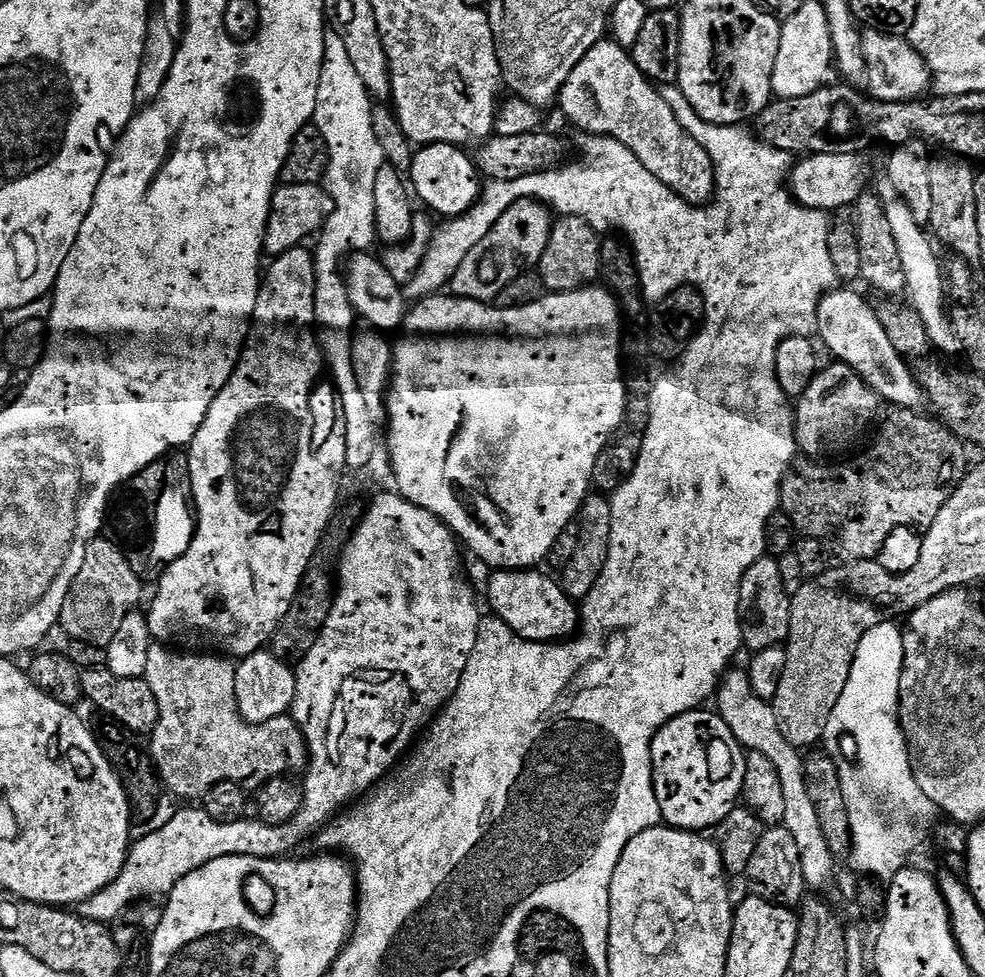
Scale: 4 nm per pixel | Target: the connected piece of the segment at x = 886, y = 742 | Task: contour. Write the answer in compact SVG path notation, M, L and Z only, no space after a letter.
M889 622L874 626L874 630L866 630L856 647L854 662L850 666L850 678L838 698L838 706L834 706L830 714L830 722L826 722L824 731L825 741L849 736L856 743L856 765L853 768L840 768L842 798L846 802L852 836L850 857L852 856L852 864L858 871L865 872L868 878L884 880L883 882L891 881L911 861L908 859L920 844L921 829L924 826L920 820L895 820L892 811L901 808L904 812L921 812L924 816L933 815L934 812L932 803L928 801L926 794L922 794L912 774L912 761L908 758L908 746L904 742L904 732L900 729L898 685L904 669L904 637L901 629L896 629L896 626Z

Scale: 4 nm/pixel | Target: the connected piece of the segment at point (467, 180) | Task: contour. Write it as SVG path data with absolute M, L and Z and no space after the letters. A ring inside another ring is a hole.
M426 144L417 147L412 157L411 191L417 201L420 199L430 211L437 212L440 218L460 216L470 211L480 198L482 177L476 170L475 159L464 152L467 151L455 144Z

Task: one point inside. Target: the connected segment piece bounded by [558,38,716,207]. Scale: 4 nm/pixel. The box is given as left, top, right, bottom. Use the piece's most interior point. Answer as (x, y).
(606, 95)

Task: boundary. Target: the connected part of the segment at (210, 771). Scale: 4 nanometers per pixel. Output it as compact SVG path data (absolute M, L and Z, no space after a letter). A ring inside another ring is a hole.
M156 642L146 654L146 670L142 678L154 694L160 715L155 730L150 733L150 759L163 787L165 784L174 795L185 796L188 799L185 801L192 802L195 796L196 799L203 797L215 784L227 780L248 790L259 790L263 784L284 778L280 776L287 772L299 773L305 767L309 759L308 746L291 715L270 718L270 722L261 724L247 724L239 716L236 710L236 674L227 659L216 654L185 654Z

